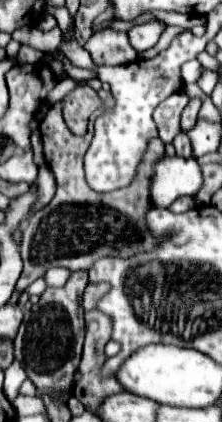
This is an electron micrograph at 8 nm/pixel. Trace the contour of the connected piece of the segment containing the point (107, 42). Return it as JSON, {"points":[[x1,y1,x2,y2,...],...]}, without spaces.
{"points":[[101,29,85,43,85,51,91,55,95,65,127,65,137,61,133,55,127,33,115,33,111,29]]}

